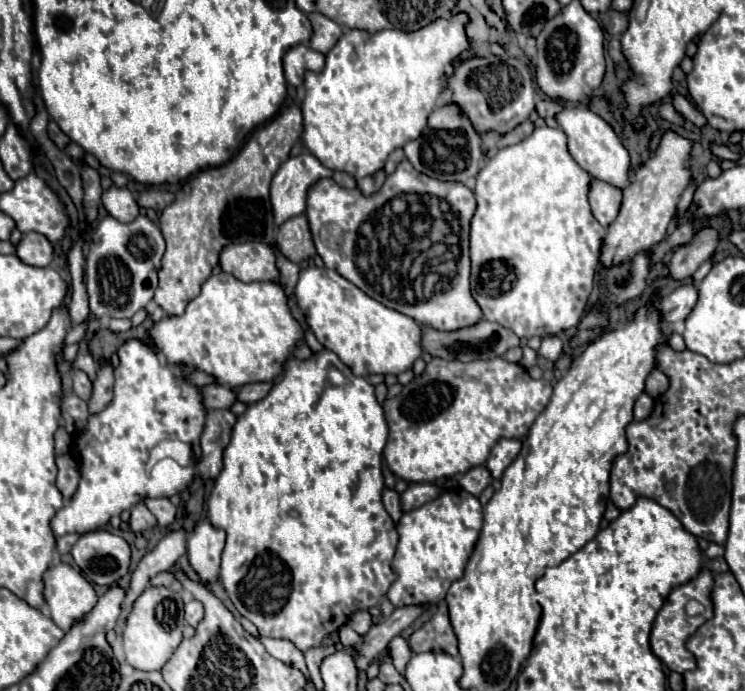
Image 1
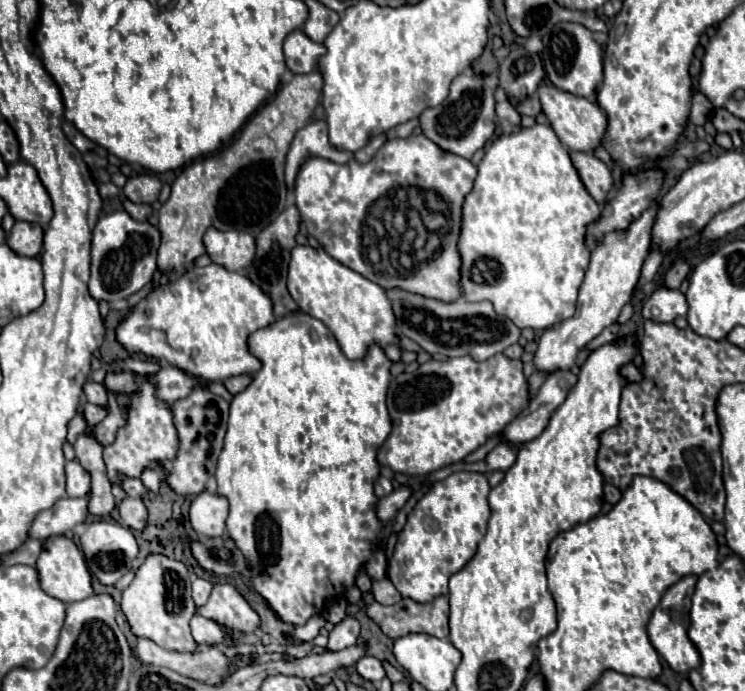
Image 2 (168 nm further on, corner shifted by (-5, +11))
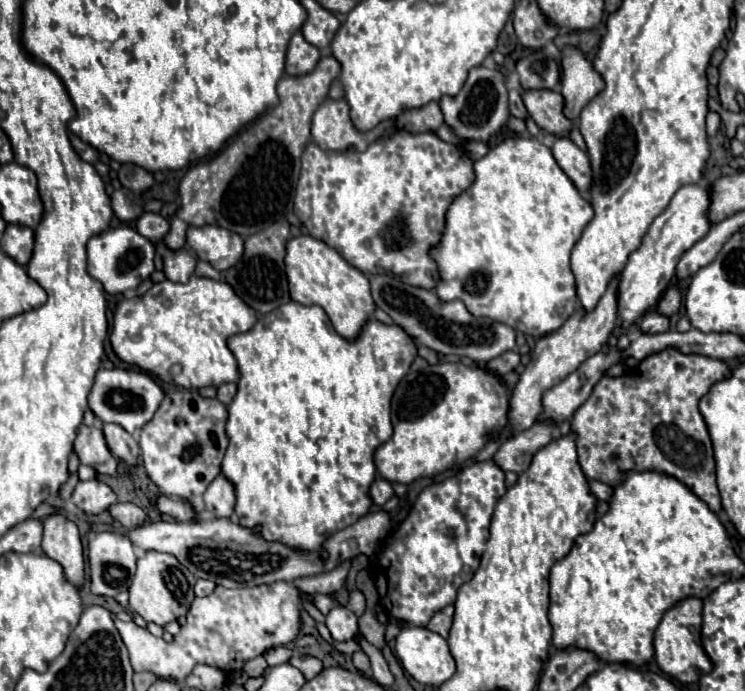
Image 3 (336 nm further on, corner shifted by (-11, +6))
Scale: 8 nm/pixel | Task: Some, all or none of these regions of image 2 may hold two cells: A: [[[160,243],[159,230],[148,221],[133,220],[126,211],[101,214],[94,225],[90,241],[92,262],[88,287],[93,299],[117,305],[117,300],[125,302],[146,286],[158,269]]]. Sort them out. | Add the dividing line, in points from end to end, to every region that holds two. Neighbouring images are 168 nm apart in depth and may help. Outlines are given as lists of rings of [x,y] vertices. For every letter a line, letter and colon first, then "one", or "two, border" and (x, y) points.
A: one

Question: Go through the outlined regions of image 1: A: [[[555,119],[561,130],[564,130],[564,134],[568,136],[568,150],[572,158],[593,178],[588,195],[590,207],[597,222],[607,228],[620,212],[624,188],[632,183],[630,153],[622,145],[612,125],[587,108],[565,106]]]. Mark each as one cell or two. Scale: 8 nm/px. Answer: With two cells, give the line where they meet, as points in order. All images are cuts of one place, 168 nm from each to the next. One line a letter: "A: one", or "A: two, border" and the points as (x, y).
A: two, border (593, 178), (613, 184), (622, 190)

